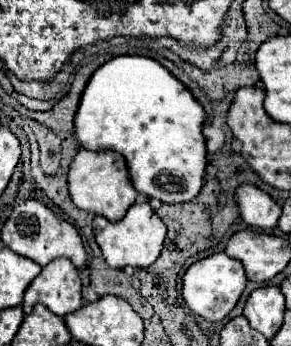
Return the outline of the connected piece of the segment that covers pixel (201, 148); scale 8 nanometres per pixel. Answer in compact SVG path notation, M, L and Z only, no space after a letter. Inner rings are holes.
M118 56L102 64L88 80L80 106L74 118L74 134L86 150L112 150L124 156L130 182L148 198L158 198L166 204L180 204L192 200L204 182L206 168L206 140L202 136L204 108L194 100L190 90L176 80L162 64L146 56Z

